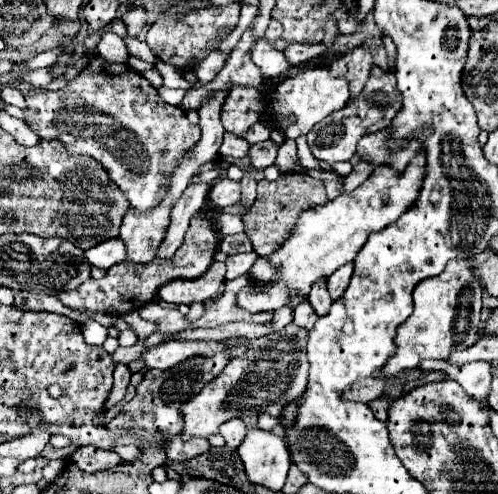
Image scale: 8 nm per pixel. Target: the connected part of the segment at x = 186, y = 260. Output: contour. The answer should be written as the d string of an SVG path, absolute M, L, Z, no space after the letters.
M200 210L190 218L190 228L186 232L186 238L182 246L176 250L172 258L154 258L148 264L136 264L136 262L120 262L114 264L108 274L102 280L90 280L84 282L82 286L68 290L68 292L58 292L58 300L64 306L72 306L76 310L100 310L110 316L122 316L132 310L140 310L144 304L154 302L158 288L164 286L166 282L174 278L198 278L202 276L208 266L214 260L214 254L220 244L220 234L214 226L214 212L212 210Z

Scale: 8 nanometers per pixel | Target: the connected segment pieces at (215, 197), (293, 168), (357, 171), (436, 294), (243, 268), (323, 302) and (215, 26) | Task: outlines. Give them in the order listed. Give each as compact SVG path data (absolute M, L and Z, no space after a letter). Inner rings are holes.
M224 176L210 188L208 196L210 196L212 204L216 204L218 208L232 206L232 204L240 202L240 182L230 180L228 176Z
M284 140L284 144L282 144L280 150L278 150L278 156L276 156L274 166L276 166L280 172L308 172L308 170L300 164L300 158L298 158L298 154L296 154L296 142L294 142L294 140Z
M362 158L360 164L356 164L354 170L346 176L346 180L344 180L344 190L354 190L356 186L360 186L360 184L370 176L372 170L374 170L374 164L372 164L370 160Z
M474 258L450 260L440 276L426 278L414 288L414 312L402 326L398 326L398 334L394 338L398 354L394 354L394 358L386 362L386 370L376 376L394 378L394 374L400 374L406 368L418 368L422 358L446 358L452 350L468 348L480 338L482 284L474 274L474 266Z
M248 252L248 254L234 254L234 256L228 256L226 258L226 278L238 278L246 272L250 272L250 268L254 266L258 254L256 252Z
M320 278L312 284L310 288L310 294L308 294L308 300L312 304L312 308L316 310L318 316L326 314L326 310L330 308L332 300L330 300L330 294L328 294L328 288L326 288L326 278Z
M228 4L228 6L206 6L206 8L198 8L198 10L190 10L188 14L174 18L174 16L166 16L160 14L160 18L150 26L148 34L146 34L146 44L150 46L150 50L164 62L176 66L178 70L192 70L196 68L210 52L210 44L214 42L214 46L220 46L228 34L220 34L222 28L226 30L234 30L236 24L240 20L240 4Z

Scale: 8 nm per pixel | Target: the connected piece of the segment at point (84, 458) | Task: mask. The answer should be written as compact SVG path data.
M94 446L78 448L72 454L72 462L78 464L84 472L98 472L98 470L112 470L122 464L122 458L114 450L94 450Z

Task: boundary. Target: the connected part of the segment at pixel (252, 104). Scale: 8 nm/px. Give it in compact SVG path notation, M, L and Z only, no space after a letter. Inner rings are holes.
M232 86L226 98L226 110L222 110L222 124L226 132L242 138L256 122L262 120L264 110L266 100L258 88Z

